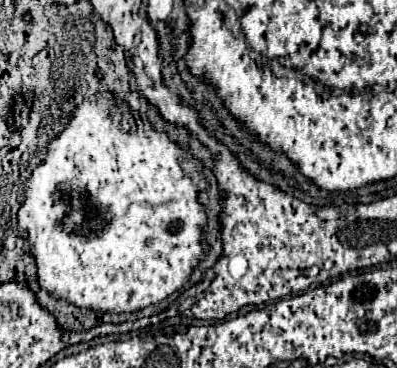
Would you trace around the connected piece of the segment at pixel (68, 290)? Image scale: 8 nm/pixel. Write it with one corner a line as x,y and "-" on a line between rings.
89,98
89,100
83,100
75,108
73,120
69,122
69,126
55,140
51,140
49,154
47,154
45,162
35,168
31,180
27,182
27,200
21,206
19,216
17,216
17,232
21,236
29,238
31,252
37,258
39,284
47,292
51,292
55,298
65,298
71,304
79,306
79,308
93,308
93,310
99,310
99,312
135,312
135,310
141,310
141,308
145,308
149,304
161,302
169,294
179,290
187,282
187,278
191,274
191,268
203,258
203,254
207,250
207,246
203,244
203,234
201,234
201,228
205,224
205,210
197,202
197,192
199,192
197,186
202,186
205,183
205,179
192,156
179,157
179,162
177,162
177,156
171,152
171,148
169,148
169,152
165,152
165,150
154,152
154,145
146,143
149,135
153,136
154,134
144,130
135,135
123,134
119,130
119,126
115,126
111,122
105,104
95,104
95,98

